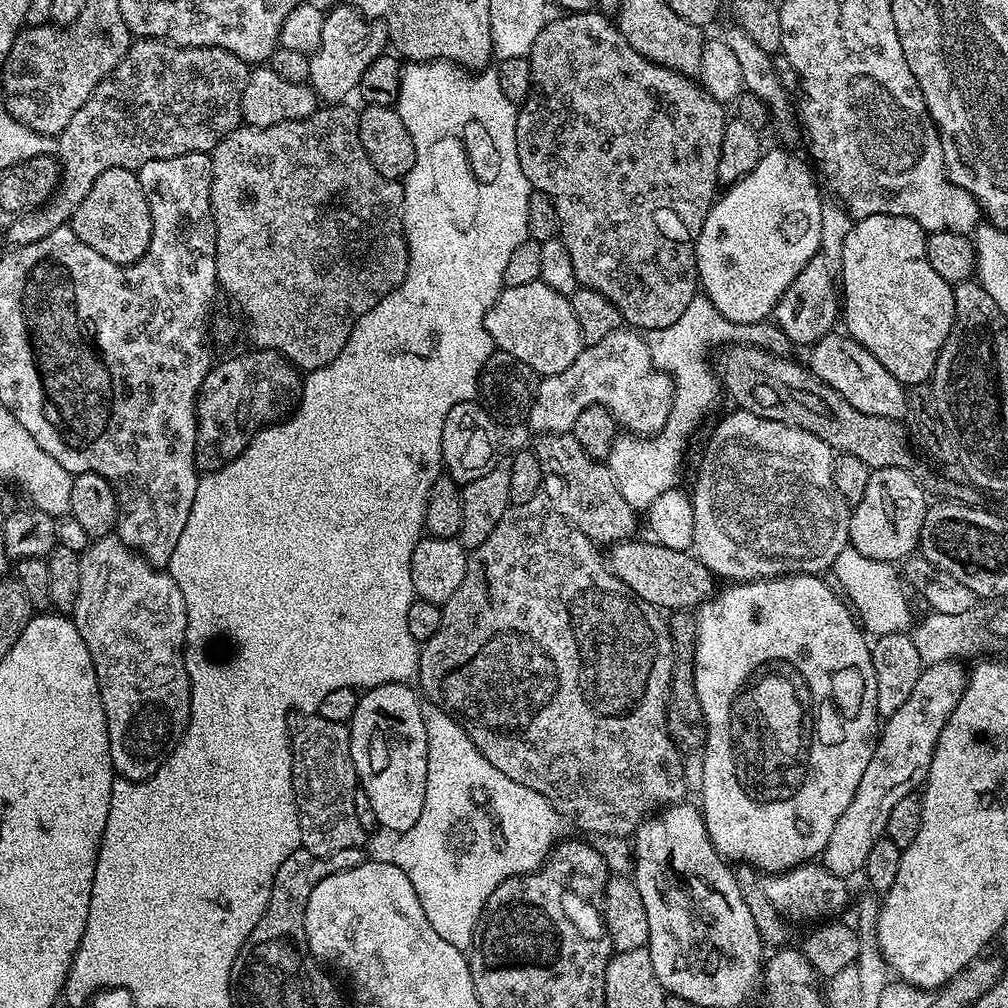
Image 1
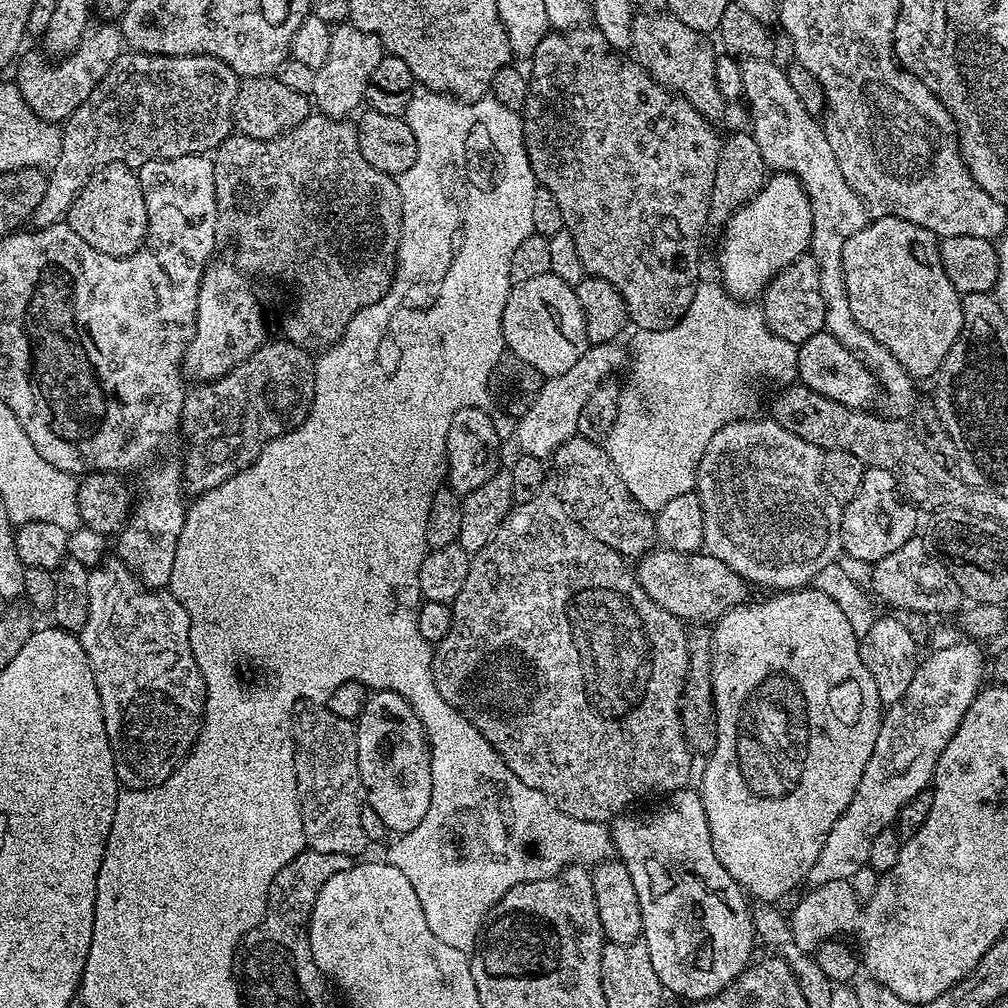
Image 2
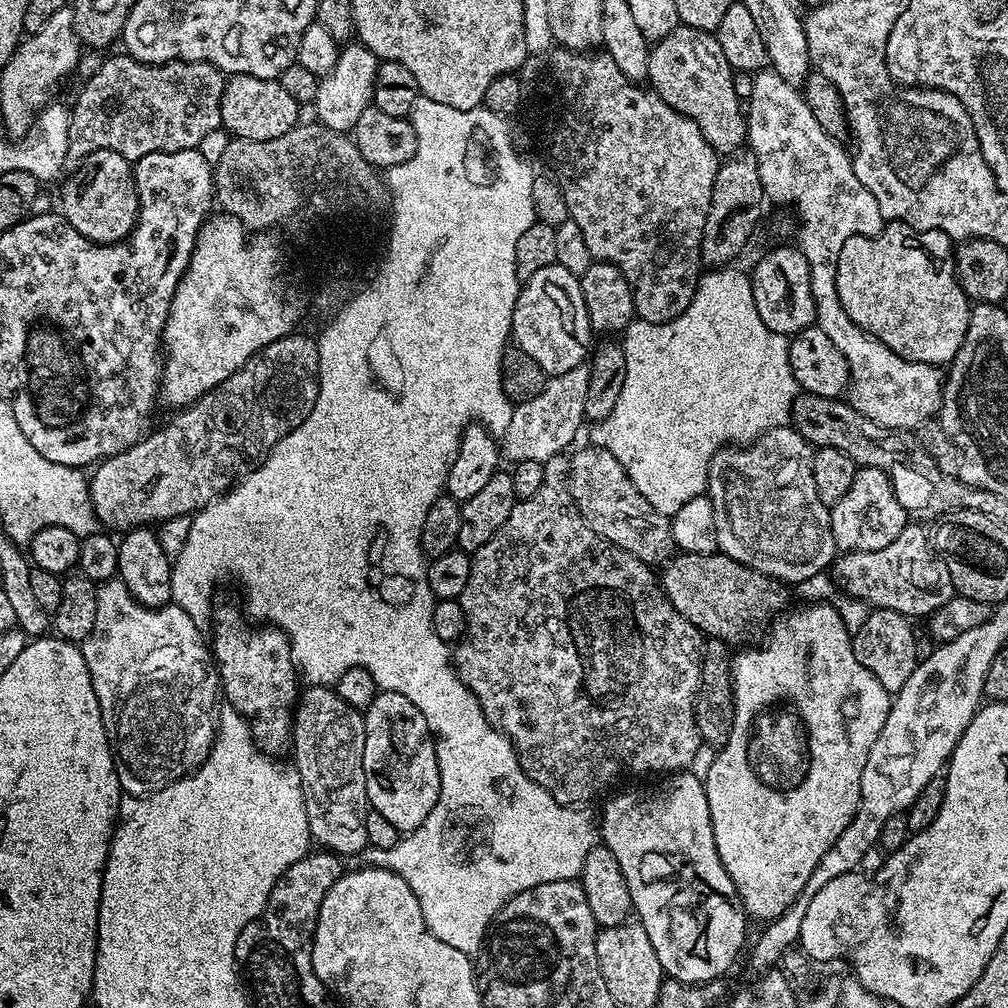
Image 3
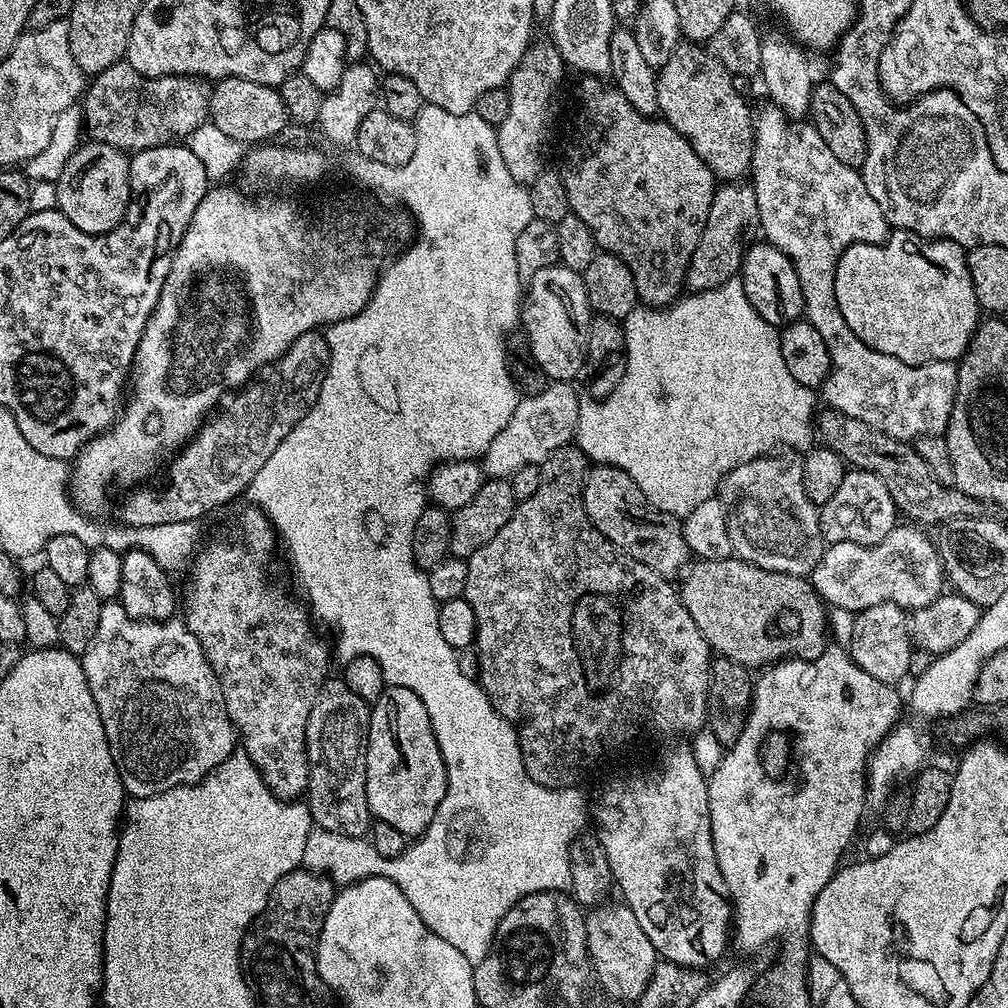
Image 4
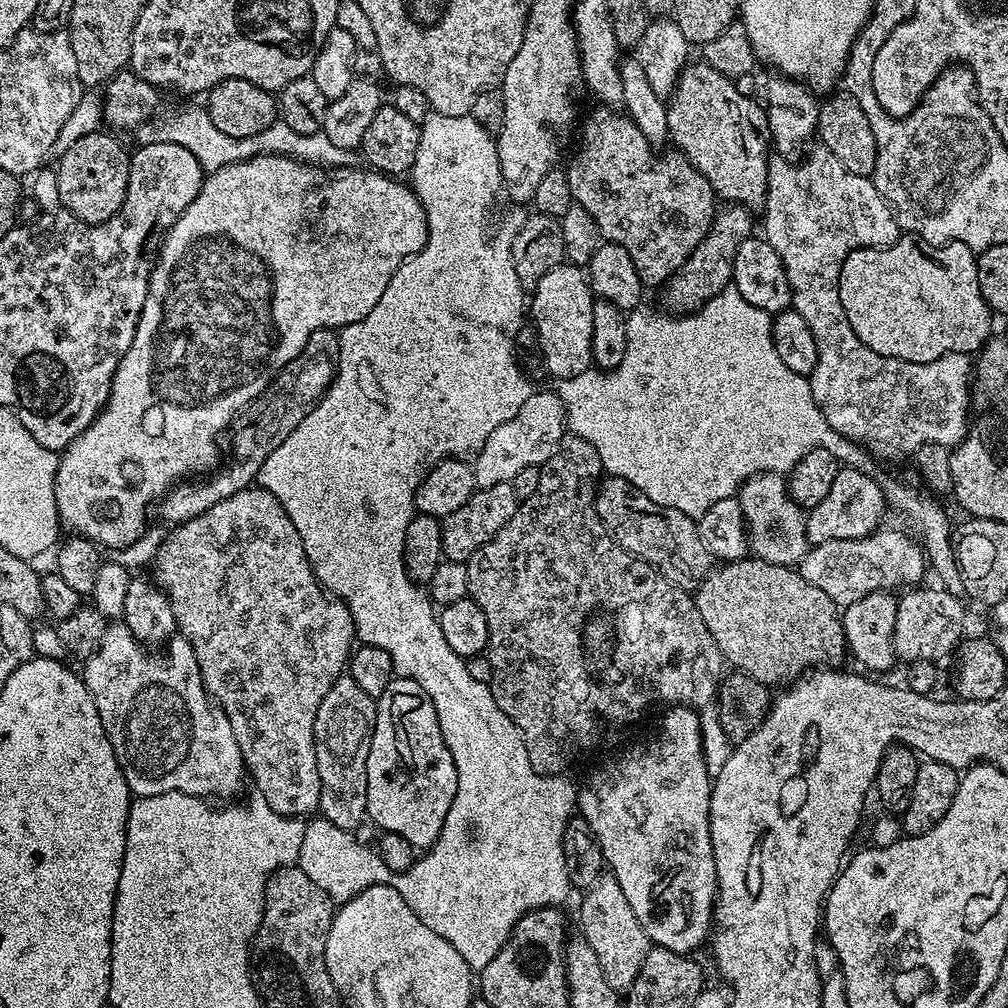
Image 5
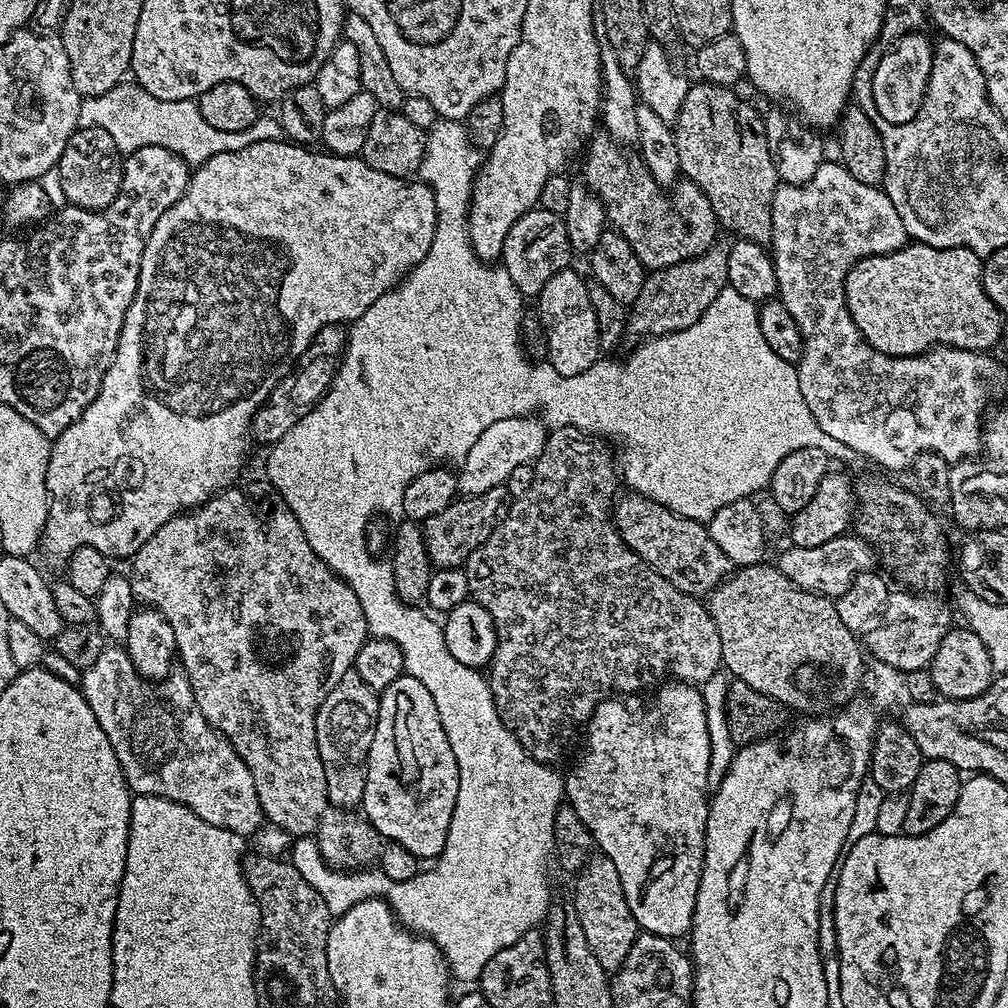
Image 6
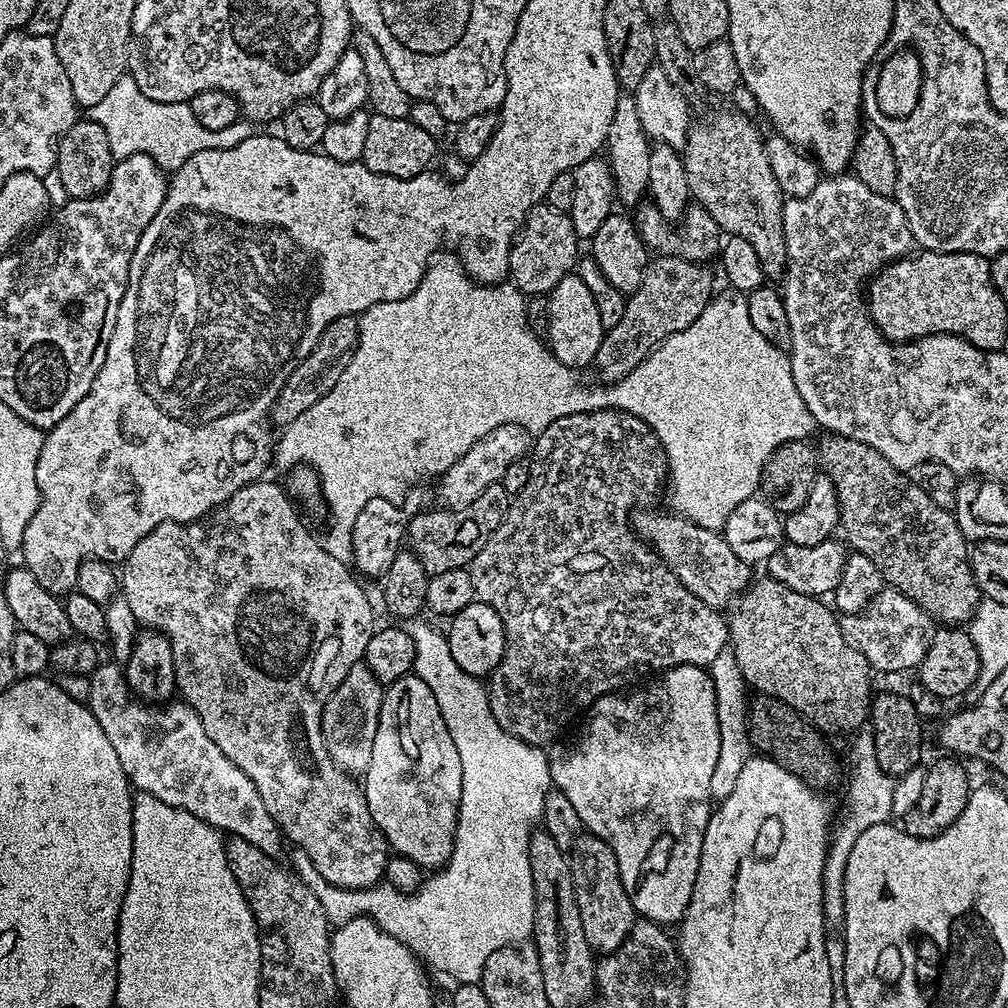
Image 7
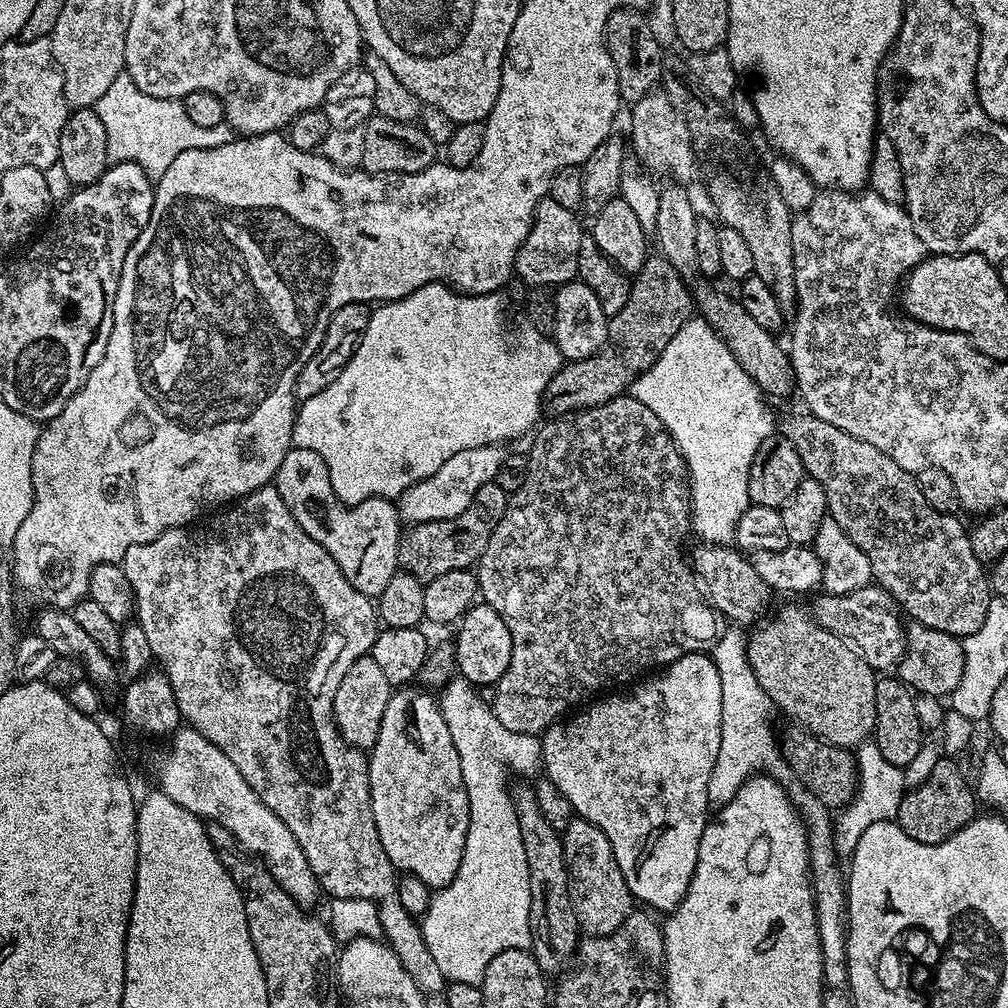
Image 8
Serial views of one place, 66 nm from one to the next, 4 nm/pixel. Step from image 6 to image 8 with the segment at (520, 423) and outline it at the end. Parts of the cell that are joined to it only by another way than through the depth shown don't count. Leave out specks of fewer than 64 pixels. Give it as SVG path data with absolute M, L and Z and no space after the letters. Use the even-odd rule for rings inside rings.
M487 444L470 450L462 450L454 454L454 458L446 458L430 478L420 480L412 484L398 498L398 507L401 521L405 525L425 524L426 522L438 522L446 518L458 518L470 502L474 502L474 494L482 490L482 486L495 481L498 470L502 466L506 452L501 445Z

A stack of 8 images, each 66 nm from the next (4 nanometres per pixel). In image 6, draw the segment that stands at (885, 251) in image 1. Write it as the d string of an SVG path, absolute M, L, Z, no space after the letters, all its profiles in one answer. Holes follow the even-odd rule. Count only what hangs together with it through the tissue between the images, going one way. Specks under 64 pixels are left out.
M909 242L903 248L899 248L893 252L878 254L877 256L867 256L859 260L846 274L844 293L846 294L846 306L850 310L850 318L854 318L854 326L858 326L858 330L864 336L865 342L870 346L874 346L874 350L878 350L882 354L917 356L923 352L929 352L931 348L941 346L965 348L971 352L988 352L999 342L1000 335L1004 332L1005 317L996 309L994 302L990 302L990 298L982 286L982 258L977 252L969 248L935 248L929 244Z

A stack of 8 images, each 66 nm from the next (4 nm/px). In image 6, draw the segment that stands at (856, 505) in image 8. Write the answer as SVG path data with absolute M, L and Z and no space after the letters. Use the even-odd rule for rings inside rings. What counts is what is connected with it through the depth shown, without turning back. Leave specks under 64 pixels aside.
M866 478L855 487L857 495L857 509L853 515L853 531L861 539L872 543L877 551L882 554L885 564L898 576L907 589L926 594L934 594L941 591L940 588L947 585L948 566L950 564L950 550L944 534L944 530L934 511L915 491L908 491L900 486L892 484L888 480L876 480Z

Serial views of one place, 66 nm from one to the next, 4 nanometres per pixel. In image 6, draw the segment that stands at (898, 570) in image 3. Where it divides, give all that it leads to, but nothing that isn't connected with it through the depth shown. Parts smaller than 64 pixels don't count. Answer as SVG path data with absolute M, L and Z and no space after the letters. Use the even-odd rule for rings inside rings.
M845 534L838 538L830 538L830 542L822 542L822 546L788 546L781 554L780 560L778 559L778 567L782 574L786 574L786 578L790 578L790 582L794 582L794 586L807 592L816 592L819 596L835 598L850 590L858 574L873 567L872 554L874 556L874 548L868 540L855 534Z

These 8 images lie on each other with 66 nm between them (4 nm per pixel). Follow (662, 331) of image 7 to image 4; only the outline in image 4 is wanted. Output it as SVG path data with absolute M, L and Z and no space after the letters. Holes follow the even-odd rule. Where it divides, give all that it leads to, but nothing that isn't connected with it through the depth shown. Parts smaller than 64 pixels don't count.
M721 183L712 199L710 214L706 218L706 226L702 230L702 238L698 238L698 246L690 258L686 277L687 291L692 294L705 292L722 286L722 282L737 275L744 251L757 239L759 232L758 198L754 194L751 183Z

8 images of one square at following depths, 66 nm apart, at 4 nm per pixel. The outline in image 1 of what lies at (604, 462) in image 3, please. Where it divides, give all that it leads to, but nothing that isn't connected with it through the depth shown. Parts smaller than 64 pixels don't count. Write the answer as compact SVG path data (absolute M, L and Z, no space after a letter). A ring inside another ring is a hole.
M571 432L544 434L537 440L540 441L534 445L534 451L544 471L542 492L545 497L548 495L548 500L552 503L553 510L556 511L553 513L559 519L571 524L572 527L589 536L593 542L600 546L619 544L621 540L631 540L637 535L637 509L632 508L630 502L626 502L626 498L622 498L616 485L616 479L612 477L607 463L587 456L582 450L582 446L578 446L578 438L574 438Z

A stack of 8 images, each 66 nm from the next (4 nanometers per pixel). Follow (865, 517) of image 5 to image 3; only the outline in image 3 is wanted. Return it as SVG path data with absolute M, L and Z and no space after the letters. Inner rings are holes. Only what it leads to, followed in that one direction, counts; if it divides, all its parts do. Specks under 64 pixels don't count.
M857 467L850 490L846 490L846 494L830 508L830 526L841 553L882 550L882 546L890 546L909 523L909 514L902 510L902 502L898 502L890 478L877 468Z

